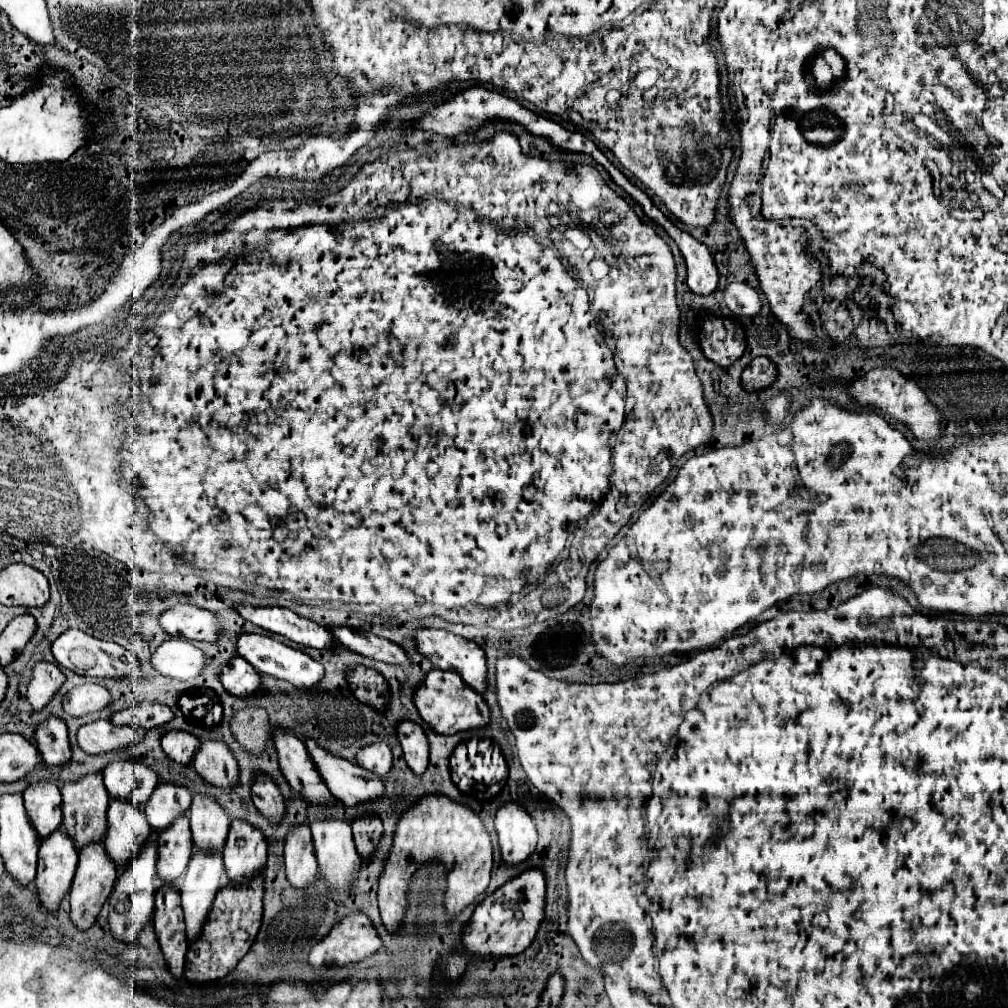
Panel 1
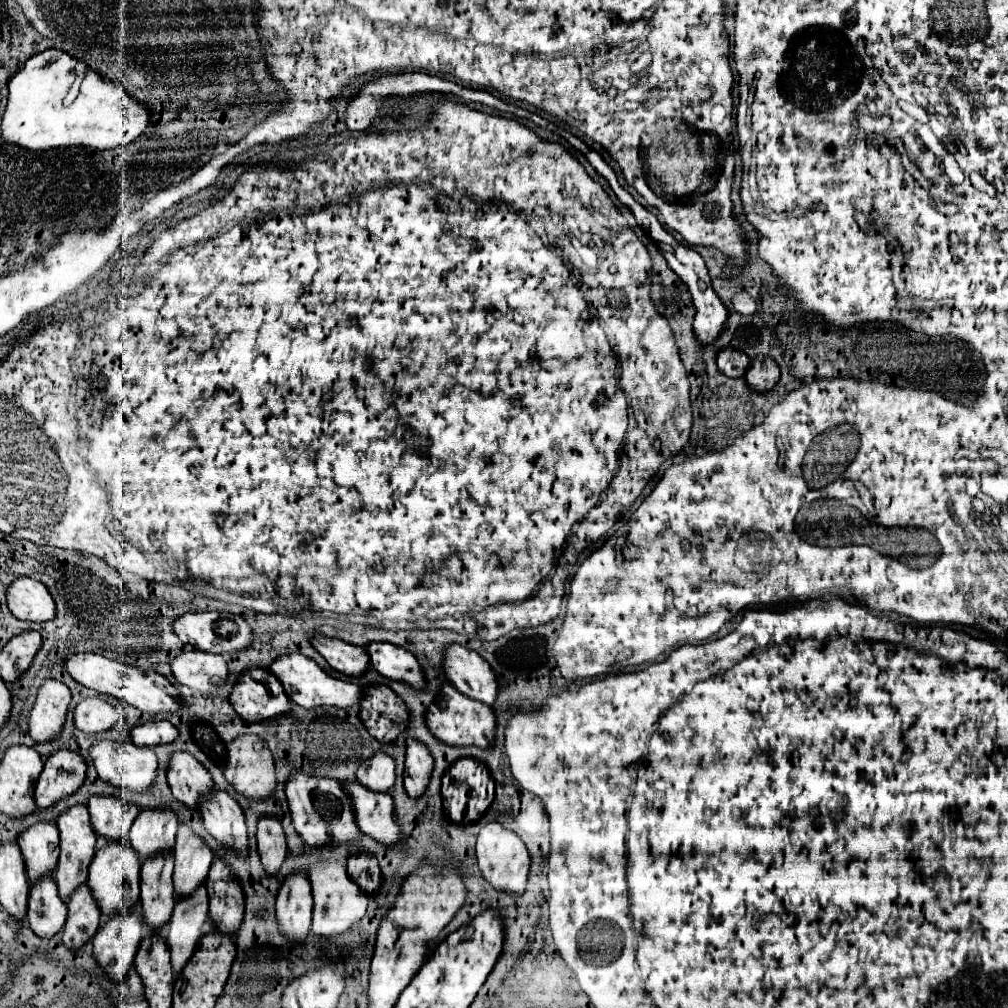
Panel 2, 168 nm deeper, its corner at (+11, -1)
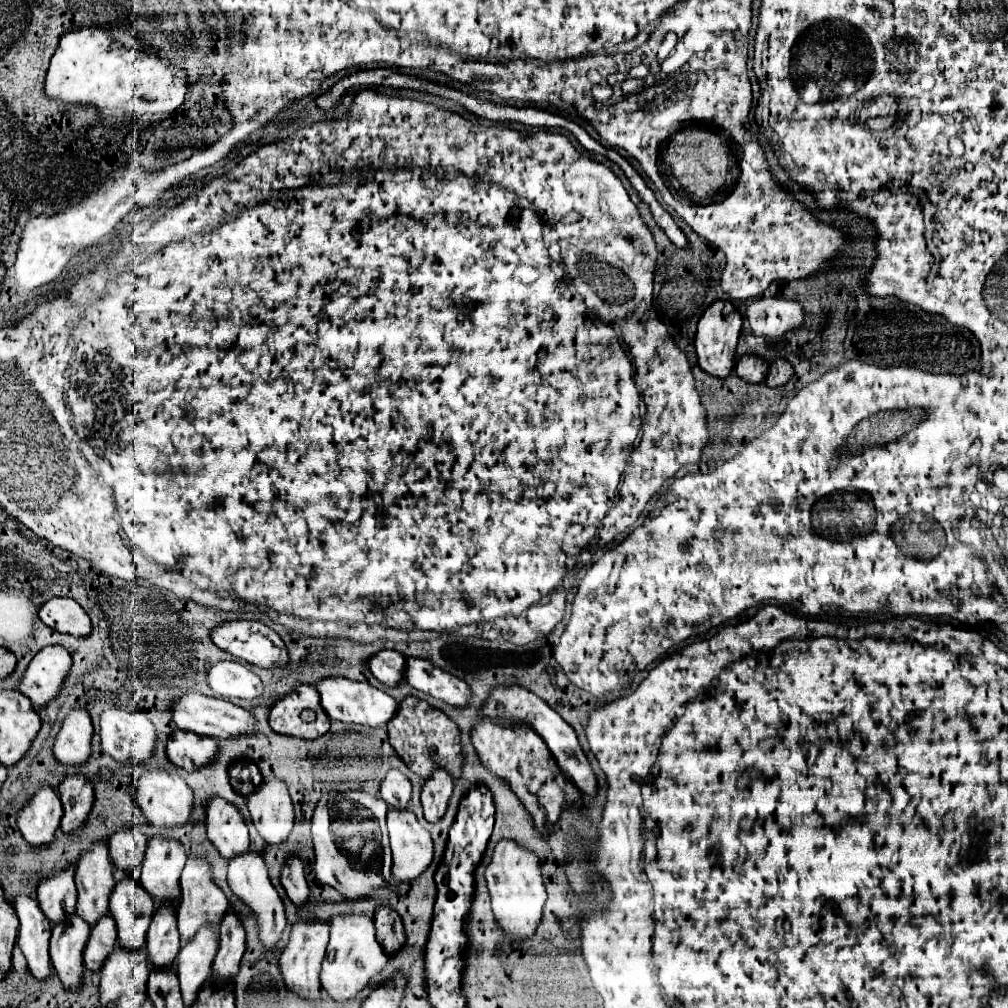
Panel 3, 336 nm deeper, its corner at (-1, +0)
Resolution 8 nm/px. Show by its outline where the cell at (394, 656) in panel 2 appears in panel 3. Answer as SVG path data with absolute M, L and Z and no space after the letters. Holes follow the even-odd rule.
M409 656L405 660L405 680L413 688L453 706L467 704L471 698L471 692L463 680L423 658Z

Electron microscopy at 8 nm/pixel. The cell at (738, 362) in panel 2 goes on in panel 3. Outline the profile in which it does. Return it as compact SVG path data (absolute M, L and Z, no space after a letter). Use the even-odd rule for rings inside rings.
M745 354L735 364L737 376L751 384L763 382L767 376L767 370L769 370L769 364L761 356L755 356L755 354Z

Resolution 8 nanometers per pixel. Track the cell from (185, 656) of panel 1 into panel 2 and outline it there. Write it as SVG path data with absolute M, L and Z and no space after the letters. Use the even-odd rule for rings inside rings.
M199 649L185 651L171 661L171 671L179 685L185 685L193 691L209 693L215 685L221 685L229 671L221 655L205 653Z

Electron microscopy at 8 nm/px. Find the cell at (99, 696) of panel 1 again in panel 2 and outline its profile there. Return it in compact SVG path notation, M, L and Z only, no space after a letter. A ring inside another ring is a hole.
M83 699L75 707L75 727L85 733L105 733L121 721L113 705L101 699Z

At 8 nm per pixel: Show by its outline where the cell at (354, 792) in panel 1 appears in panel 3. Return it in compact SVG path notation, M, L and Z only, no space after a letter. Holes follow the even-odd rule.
M389 808L387 828L393 852L393 878L399 882L415 880L433 860L431 834L419 824L409 808Z

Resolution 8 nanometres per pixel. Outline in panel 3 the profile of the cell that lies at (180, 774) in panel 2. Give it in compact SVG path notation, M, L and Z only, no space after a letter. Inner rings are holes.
M215 796L207 800L205 826L207 826L207 838L225 858L249 850L249 832L245 818L241 810L235 804L227 802L225 798Z

